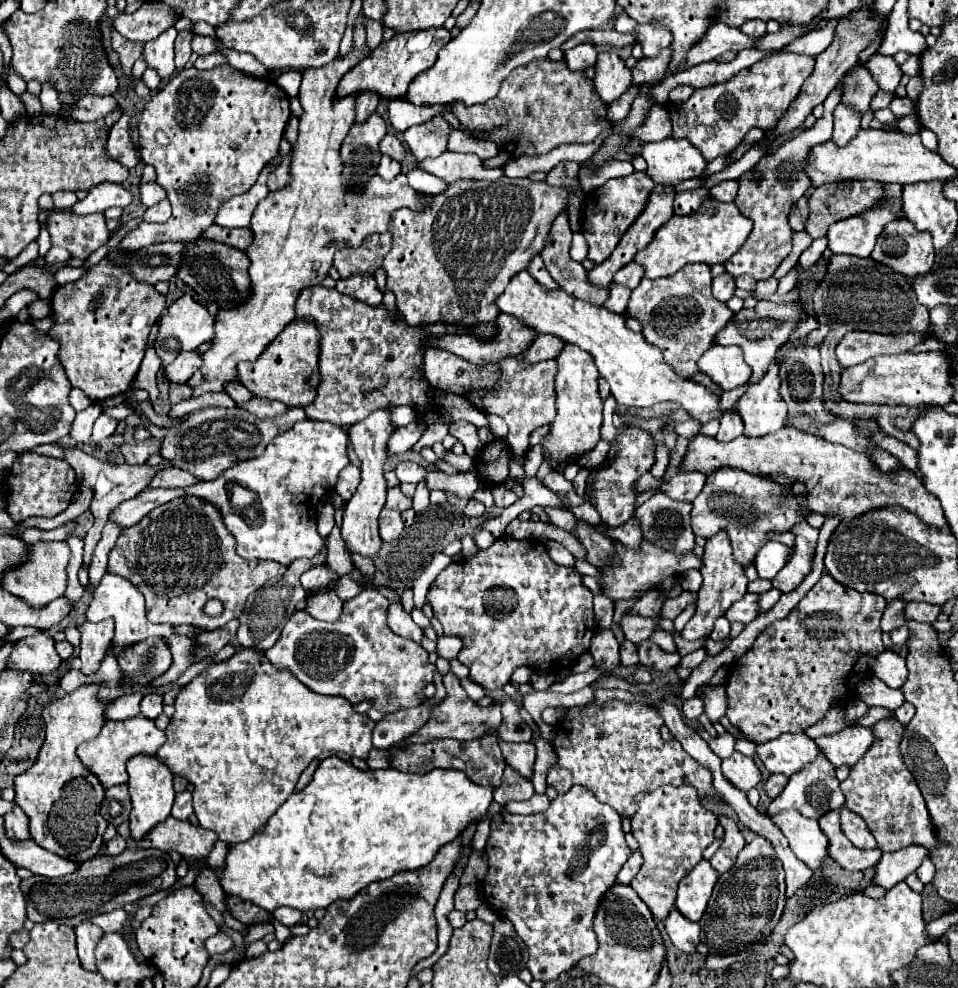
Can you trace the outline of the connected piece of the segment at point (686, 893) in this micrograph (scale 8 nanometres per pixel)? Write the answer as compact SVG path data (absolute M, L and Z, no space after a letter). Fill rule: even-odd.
M705 859L699 865L695 865L695 869L691 869L691 873L687 873L687 877L679 883L677 901L675 901L675 905L683 917L687 917L689 921L701 919L701 915L709 903L717 877L719 877L719 873Z

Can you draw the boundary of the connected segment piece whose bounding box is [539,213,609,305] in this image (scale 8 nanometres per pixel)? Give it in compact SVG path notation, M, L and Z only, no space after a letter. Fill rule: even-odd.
M567 213L555 217L555 225L547 237L547 245L539 253L547 271L557 281L557 285L577 299L591 301L595 305L603 305L609 297L609 289L599 289L587 281L587 271L581 263L575 263L569 257L571 245L571 229L567 223Z

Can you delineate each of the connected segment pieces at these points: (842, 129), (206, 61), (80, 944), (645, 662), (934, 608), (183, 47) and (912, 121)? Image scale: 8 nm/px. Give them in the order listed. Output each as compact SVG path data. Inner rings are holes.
M839 103L835 107L835 129L833 129L833 141L837 145L847 145L851 141L851 137L857 135L857 131L861 129L859 127L861 123L861 117L859 113L855 113L855 109L851 109L849 105L843 105Z
M211 53L211 55L199 57L199 59L195 61L195 67L197 67L197 69L213 69L213 67L219 67L219 65L225 65L225 63L227 63L225 55L221 55L221 53Z
M87 919L75 927L75 935L77 935L77 951L83 963L83 969L97 971L95 969L95 945L99 943L99 937L103 937L103 929L99 929Z
M641 641L637 645L637 653L639 653L641 665L647 667L647 669L655 669L655 671L669 671L681 659L677 653L665 653L665 651L661 651L651 641Z
M907 603L905 605L905 615L919 623L933 623L939 613L941 613L939 605L927 605L927 603Z
M179 31L177 39L175 39L175 67L183 69L191 57L191 31Z
M909 115L898 121L898 129L905 134L913 135L919 132L920 125L914 116Z

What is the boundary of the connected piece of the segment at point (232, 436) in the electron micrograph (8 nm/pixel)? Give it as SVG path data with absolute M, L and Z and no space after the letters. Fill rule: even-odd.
M207 407L201 411L191 411L185 419L181 419L173 427L153 427L143 414L135 415L143 419L151 435L161 441L161 449L159 449L161 457L165 461L171 461L173 467L189 471L201 481L215 479L219 473L235 465L237 461L259 457L259 453L265 451L265 447L271 443L275 435L291 429L291 425L305 419L303 409L291 409L291 407L287 409L287 413L279 417L269 417L269 419L259 419L239 407L233 407L233 409Z

